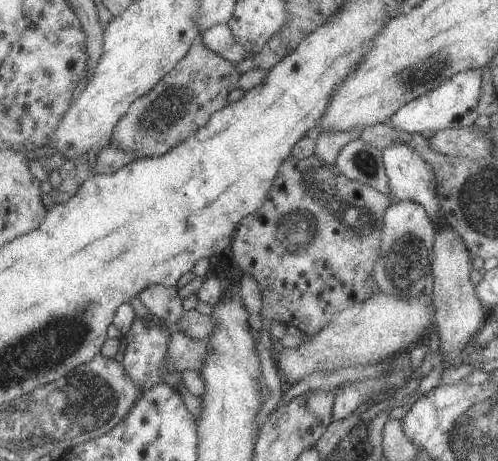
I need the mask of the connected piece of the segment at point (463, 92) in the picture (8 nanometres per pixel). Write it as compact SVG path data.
M467 69L459 71L441 82L439 86L427 91L425 94L414 98L404 104L392 114L388 123L396 132L421 134L423 130L437 132L443 129L458 129L473 125L477 118L477 102L481 94L481 69Z

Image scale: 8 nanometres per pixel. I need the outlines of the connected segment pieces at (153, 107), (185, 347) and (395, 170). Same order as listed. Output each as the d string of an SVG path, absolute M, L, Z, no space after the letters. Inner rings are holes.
M193 44L185 56L166 72L151 90L136 98L115 123L108 146L131 153L137 159L165 154L206 125L210 114L225 106L227 94L237 88L239 72L235 65L214 54L202 44Z
M173 329L164 362L175 371L198 371L208 348L208 342L205 339L194 341L181 331Z
M397 139L381 152L384 171L388 178L389 193L393 194L399 201L405 199L421 205L436 226L437 207L439 206L435 190L436 180L431 165L425 162L413 147L399 143Z

